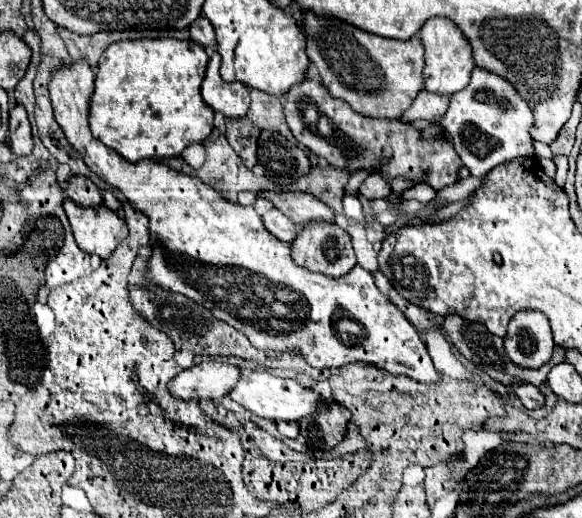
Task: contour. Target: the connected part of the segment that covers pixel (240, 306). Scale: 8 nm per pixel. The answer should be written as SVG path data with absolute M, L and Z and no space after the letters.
M78 59L70 65L62 65L58 71L52 71L48 91L54 119L64 129L70 145L84 157L84 163L108 185L120 189L136 211L148 215L150 245L154 249L148 263L148 279L154 281L158 287L182 293L196 303L206 305L218 319L242 331L258 349L272 349L280 353L300 351L300 355L312 367L342 367L362 361L382 371L388 371L390 375L404 375L424 385L440 383L440 375L426 351L426 345L420 341L416 327L392 301L388 301L378 291L378 287L374 285L374 277L366 269L356 265L348 275L340 279L312 273L292 261L288 243L278 241L264 227L254 207L242 207L238 203L226 201L220 197L218 191L202 183L198 177L176 173L158 161L142 159L138 163L130 163L122 155L116 155L116 151L112 151L110 147L104 147L104 143L100 143L98 139L94 139L88 125L94 73L86 59Z

